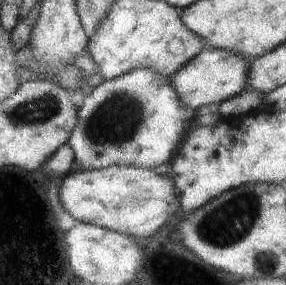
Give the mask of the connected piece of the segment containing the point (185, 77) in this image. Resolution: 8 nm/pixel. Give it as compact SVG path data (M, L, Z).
M207 49L201 50L193 61L170 76L169 81L171 81L171 87L178 91L183 107L186 107L192 115L199 107L217 105L245 91L248 73L249 63L243 59L242 55L235 55L230 51L219 51L219 49Z

